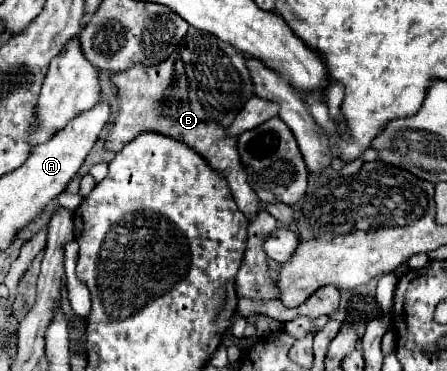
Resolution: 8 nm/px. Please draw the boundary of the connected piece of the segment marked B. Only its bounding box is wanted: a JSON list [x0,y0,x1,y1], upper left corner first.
[105,27,259,219]

